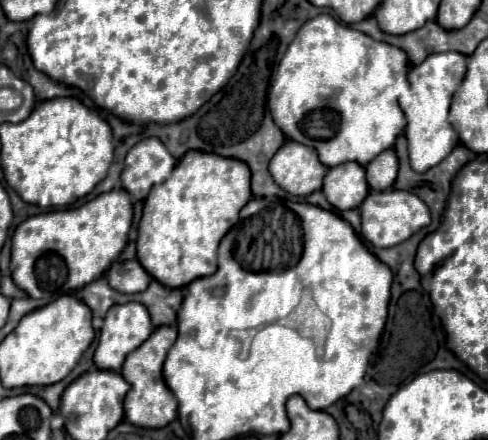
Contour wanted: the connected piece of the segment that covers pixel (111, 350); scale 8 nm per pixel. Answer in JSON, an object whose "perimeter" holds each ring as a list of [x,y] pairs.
{"perimeter":[[[125,303],[125,305],[111,307],[107,317],[105,317],[105,325],[99,333],[99,345],[97,345],[93,355],[93,361],[97,369],[119,373],[119,369],[123,367],[125,357],[129,353],[133,353],[151,333],[153,333],[153,323],[149,319],[147,309],[141,303]]]}

